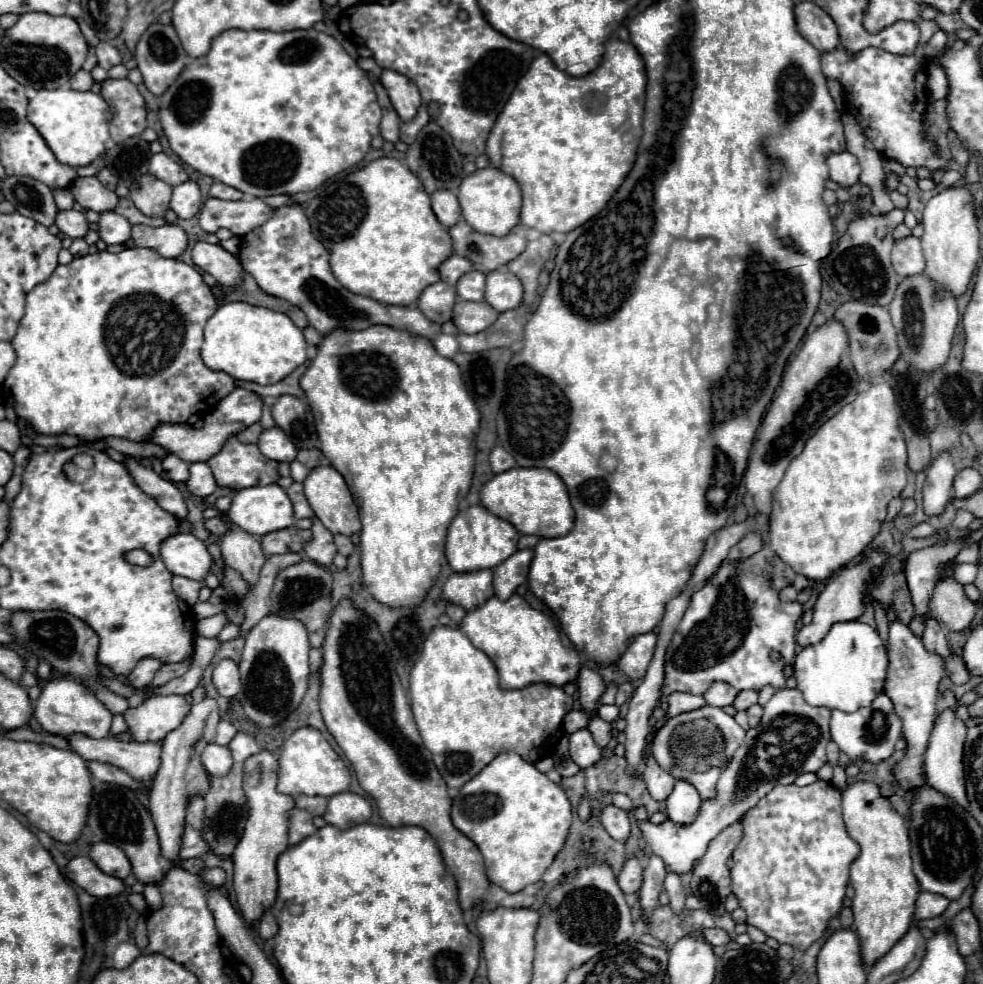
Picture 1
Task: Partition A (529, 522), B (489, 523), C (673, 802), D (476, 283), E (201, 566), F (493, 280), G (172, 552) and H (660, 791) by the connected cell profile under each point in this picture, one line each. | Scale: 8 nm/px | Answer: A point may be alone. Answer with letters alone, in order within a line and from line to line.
A
B
C
D
E G
F
H

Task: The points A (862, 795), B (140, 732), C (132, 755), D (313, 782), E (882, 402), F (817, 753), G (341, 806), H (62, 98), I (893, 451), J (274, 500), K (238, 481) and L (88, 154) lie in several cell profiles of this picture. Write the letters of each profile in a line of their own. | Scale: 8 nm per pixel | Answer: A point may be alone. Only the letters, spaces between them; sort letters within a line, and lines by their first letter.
A
B
C
D
E I
F
G
H L
J
K

